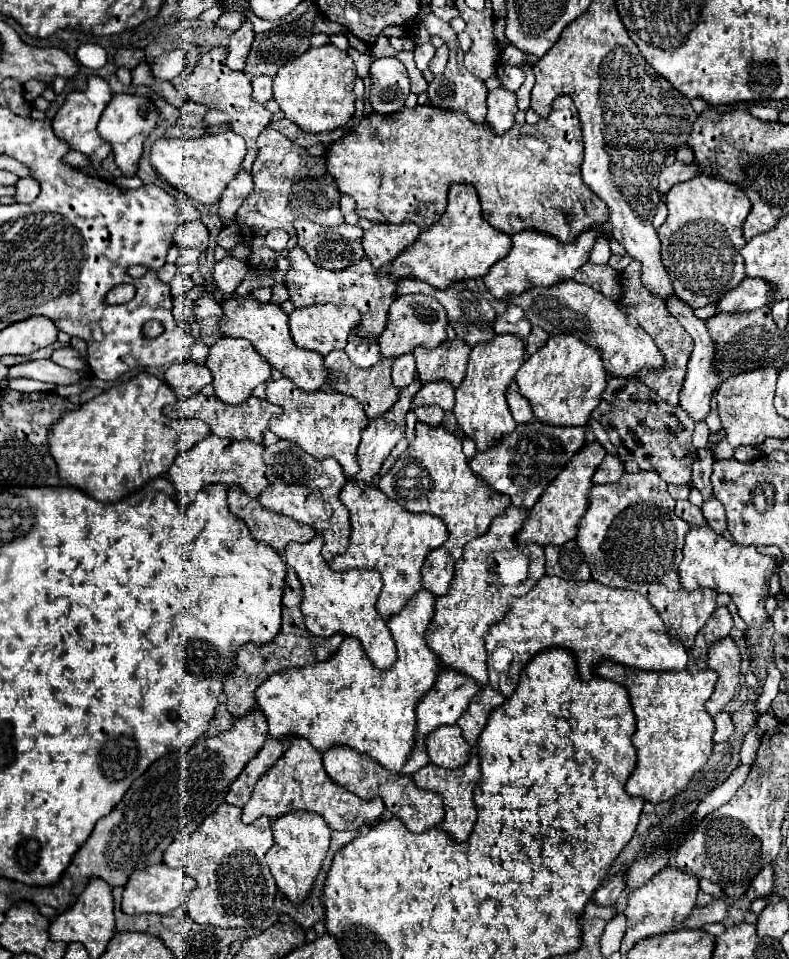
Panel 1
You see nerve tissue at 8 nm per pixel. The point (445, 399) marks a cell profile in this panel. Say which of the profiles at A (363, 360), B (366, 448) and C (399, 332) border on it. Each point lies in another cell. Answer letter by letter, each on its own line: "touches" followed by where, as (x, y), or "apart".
A: apart
B: touches (413, 396)
C: apart

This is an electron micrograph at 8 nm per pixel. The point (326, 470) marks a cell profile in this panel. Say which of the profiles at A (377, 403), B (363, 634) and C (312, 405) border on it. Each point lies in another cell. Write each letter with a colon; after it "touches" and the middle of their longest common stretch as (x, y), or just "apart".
A: apart
B: touches (321, 548)
C: touches (315, 458)

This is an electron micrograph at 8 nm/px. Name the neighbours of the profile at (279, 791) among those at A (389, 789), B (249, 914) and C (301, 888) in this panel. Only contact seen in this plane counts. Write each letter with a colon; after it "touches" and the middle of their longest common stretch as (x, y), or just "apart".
A: touches (348, 789)
B: touches (255, 820)
C: touches (307, 811)

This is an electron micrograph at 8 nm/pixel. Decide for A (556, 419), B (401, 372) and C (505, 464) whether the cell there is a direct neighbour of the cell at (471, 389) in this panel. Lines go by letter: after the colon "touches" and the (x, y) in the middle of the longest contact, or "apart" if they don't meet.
A: touches (519, 368)
B: apart
C: touches (497, 443)

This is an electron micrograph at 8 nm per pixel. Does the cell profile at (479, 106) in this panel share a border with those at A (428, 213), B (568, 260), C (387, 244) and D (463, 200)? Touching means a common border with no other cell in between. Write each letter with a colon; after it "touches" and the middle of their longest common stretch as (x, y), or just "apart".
A: touches (455, 111)
B: apart
C: apart
D: apart

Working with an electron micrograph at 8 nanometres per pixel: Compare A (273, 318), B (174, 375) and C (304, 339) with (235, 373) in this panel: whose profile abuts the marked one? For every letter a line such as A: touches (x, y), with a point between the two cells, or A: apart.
A: touches (252, 346)
B: touches (210, 372)
C: apart

